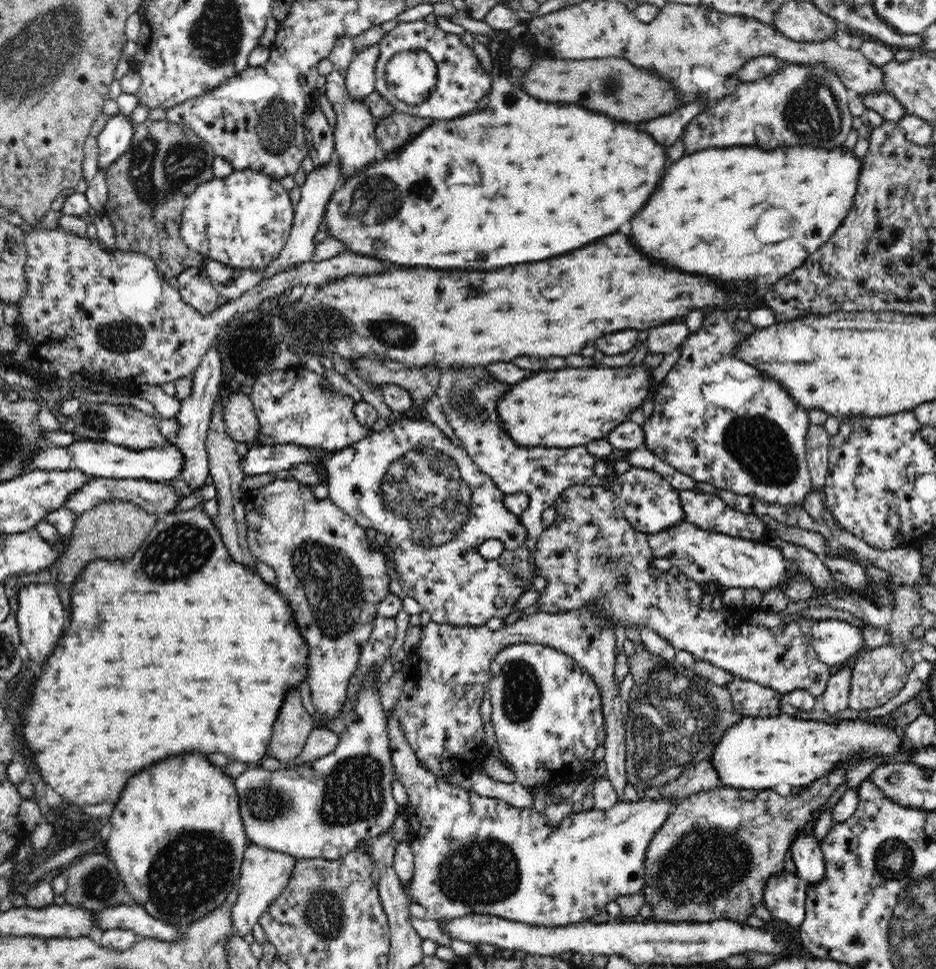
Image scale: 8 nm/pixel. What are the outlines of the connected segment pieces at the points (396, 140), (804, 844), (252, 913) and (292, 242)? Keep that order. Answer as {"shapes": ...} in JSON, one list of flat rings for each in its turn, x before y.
{"shapes":[[[394,110,374,126,375,137,384,154,394,154,434,121,433,118,410,116]],[[811,827,796,836,796,840,790,844,790,851,797,869,797,876,807,886,817,886,824,881,826,863,824,862,823,850]],[[251,844,244,851,241,864,241,876,237,882,238,894,233,902,232,921,236,934,243,937,252,932,252,926,259,922,260,915,276,900,286,888,298,858,288,853,281,853,258,845]],[[336,156,330,160,330,164,320,166,320,168,314,168,312,172,307,174,306,180,301,186,301,199,298,204,296,204,294,220,287,243,280,251,278,258,272,260,269,266,266,267,266,274,264,274,262,281,268,281,272,276,280,272,290,271,291,269,295,269,297,265,300,266,301,264,312,261,312,250,314,250,317,245,314,241,314,236,316,236,316,232,320,230,320,224,322,224,324,220,326,204,330,202,330,196,334,194,334,188,336,188,338,179,340,179,340,171,339,160,337,160]]]}

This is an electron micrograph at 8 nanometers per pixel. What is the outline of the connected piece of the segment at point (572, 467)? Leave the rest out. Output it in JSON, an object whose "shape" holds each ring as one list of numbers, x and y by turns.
{"shape":[[450,367,441,370,435,395,440,399,441,411,469,458,484,474,492,477,498,489,505,495,522,492,531,496,528,508,519,517,528,531,526,545,534,548,544,530,542,512,552,506,566,488,583,484,590,478,600,459,592,455,586,445,572,448,518,445,502,427,502,417,496,411,508,388,510,385,492,381,486,373,479,374,472,369,459,372,458,367]]}

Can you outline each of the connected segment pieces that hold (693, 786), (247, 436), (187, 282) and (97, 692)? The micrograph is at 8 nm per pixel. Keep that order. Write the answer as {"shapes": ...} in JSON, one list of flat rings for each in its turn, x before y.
{"shapes":[[[705,758,696,766,683,770,674,782,662,785,660,794,664,798,671,798,673,805,678,806,682,800,690,798,691,794,724,787,714,767,713,758]],[[236,394,223,407,224,424,227,433,237,442,253,442,259,433,259,420,251,398]],[[204,266,184,270,177,279,179,294,188,305,205,315,218,308,221,299,208,279]],[[202,504,185,511,168,513,163,521,158,520,130,560,98,558,88,562,88,566,76,578,72,588,70,630,62,634,58,648,44,664,42,678,40,680,35,678,32,702,28,704,26,718,22,722,24,738,28,742,28,748,34,752,44,783,64,801,82,808,103,802,116,804,126,782,134,774,180,752,182,754,192,750,200,750,202,754,220,752,232,761,238,760,251,766,258,766,258,762,269,755,268,746,272,739,272,726,280,714,282,702,286,694,290,690,300,688,300,684,308,676,310,647,306,638,298,630,298,622,288,600,280,594,276,586,266,584,256,571,252,572,248,566,244,566,244,563,232,560,232,555,221,538,217,523,204,513]]]}

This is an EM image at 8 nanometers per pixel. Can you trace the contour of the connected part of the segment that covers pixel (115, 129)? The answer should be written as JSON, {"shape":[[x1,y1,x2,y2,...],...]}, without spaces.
{"shape":[[116,114,108,118,103,130,97,136,97,144,100,150,97,159,97,168,106,172,108,166,112,166,130,146,135,125,129,116]]}

